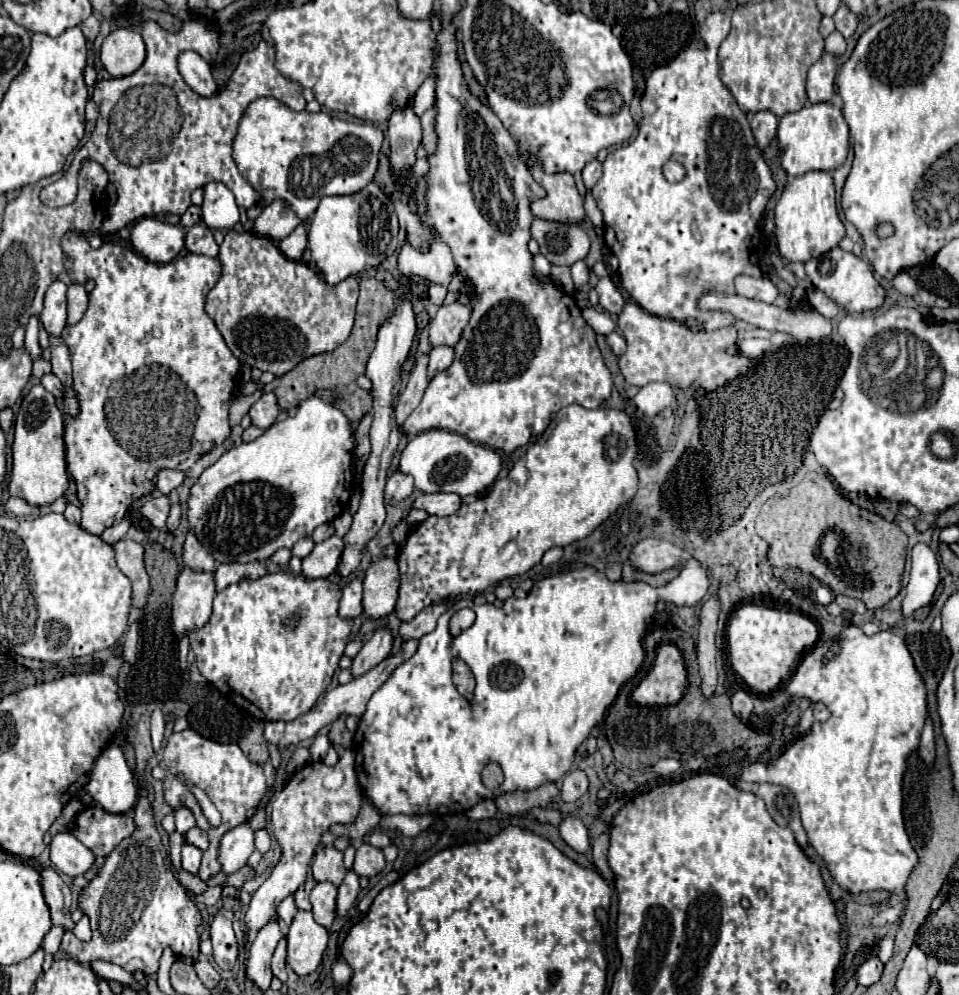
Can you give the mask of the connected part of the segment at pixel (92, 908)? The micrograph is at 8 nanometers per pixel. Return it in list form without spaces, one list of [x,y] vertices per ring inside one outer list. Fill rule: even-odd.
[[[142,788],[142,798],[138,800],[134,808],[134,820],[136,820],[136,832],[126,838],[116,850],[106,858],[102,870],[96,874],[96,878],[82,888],[80,892],[80,910],[90,918],[90,928],[92,928],[92,940],[90,942],[81,942],[71,931],[65,931],[62,937],[60,950],[74,960],[78,960],[84,966],[90,966],[94,960],[106,960],[112,964],[122,966],[126,972],[144,972],[146,976],[158,970],[158,960],[162,956],[162,950],[170,946],[178,958],[190,956],[198,958],[198,924],[202,922],[202,912],[198,910],[196,902],[190,898],[190,890],[182,886],[174,872],[172,864],[168,858],[168,850],[160,842],[160,834],[156,830],[156,822],[152,818],[148,798],[146,798],[146,788]]]

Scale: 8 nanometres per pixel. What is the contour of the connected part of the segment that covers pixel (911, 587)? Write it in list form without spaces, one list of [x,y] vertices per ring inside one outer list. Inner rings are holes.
[[[916,544],[912,548],[912,570],[910,582],[906,586],[906,596],[902,600],[902,618],[914,614],[916,608],[928,606],[938,588],[938,558],[928,544]]]

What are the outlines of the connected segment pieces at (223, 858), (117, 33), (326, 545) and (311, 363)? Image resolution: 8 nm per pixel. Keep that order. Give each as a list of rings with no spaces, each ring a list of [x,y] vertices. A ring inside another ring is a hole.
[[[240,824],[228,830],[220,838],[218,848],[218,862],[222,866],[222,872],[232,874],[240,870],[252,852],[254,852],[254,830],[248,824]]]
[[[116,28],[104,38],[100,58],[110,76],[128,76],[142,66],[146,58],[146,46],[136,30]]]
[[[332,536],[316,544],[314,550],[306,558],[302,558],[302,576],[308,580],[328,578],[330,574],[334,574],[342,550],[344,550],[344,540],[338,536]]]
[[[362,276],[360,278],[360,300],[358,300],[358,308],[356,308],[356,322],[354,322],[350,338],[346,340],[344,346],[340,346],[332,354],[318,354],[318,356],[306,358],[288,374],[274,378],[274,382],[270,384],[270,390],[276,394],[280,408],[290,414],[298,408],[298,404],[302,400],[314,396],[316,390],[332,388],[332,392],[338,394],[338,398],[334,400],[334,406],[338,406],[350,420],[354,420],[352,424],[358,424],[356,420],[360,420],[364,414],[368,414],[372,410],[372,396],[366,390],[358,388],[356,378],[360,374],[364,374],[364,370],[366,370],[366,362],[368,362],[368,358],[374,350],[374,344],[376,344],[378,328],[392,314],[394,314],[394,294],[376,278]],[[352,408],[360,408],[360,410],[354,410],[354,414],[352,414]]]

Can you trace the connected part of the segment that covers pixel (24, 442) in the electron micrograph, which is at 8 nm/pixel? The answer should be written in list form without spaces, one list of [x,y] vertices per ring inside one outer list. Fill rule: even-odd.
[[[34,384],[24,396],[14,422],[12,480],[8,484],[8,492],[10,496],[22,496],[32,506],[48,506],[68,488],[66,468],[62,410],[58,408],[56,398],[42,384]]]

